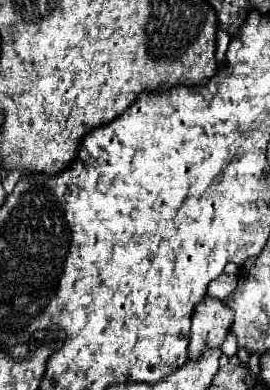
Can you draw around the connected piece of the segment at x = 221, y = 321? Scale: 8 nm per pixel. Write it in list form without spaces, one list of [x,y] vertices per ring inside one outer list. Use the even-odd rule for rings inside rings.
[[[205,297],[205,301],[195,307],[189,339],[189,359],[197,361],[205,349],[221,347],[227,333],[231,331],[231,321],[233,313],[223,301]]]

